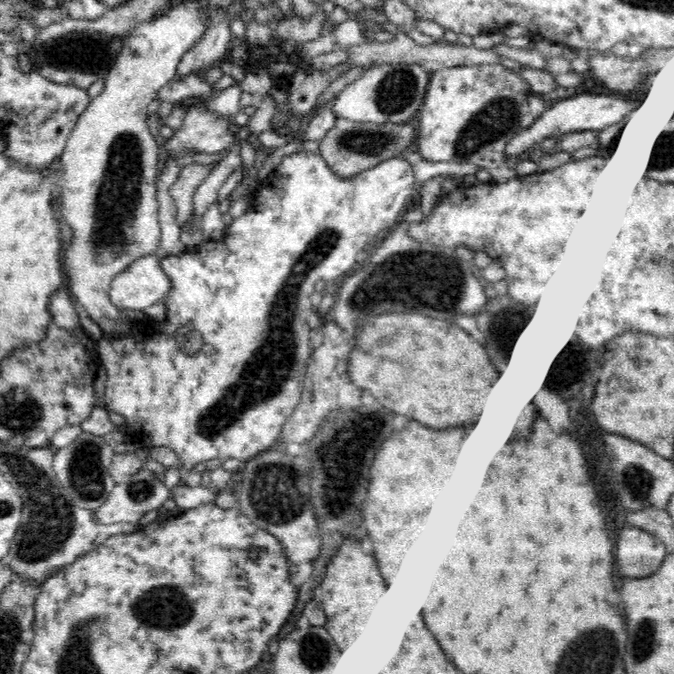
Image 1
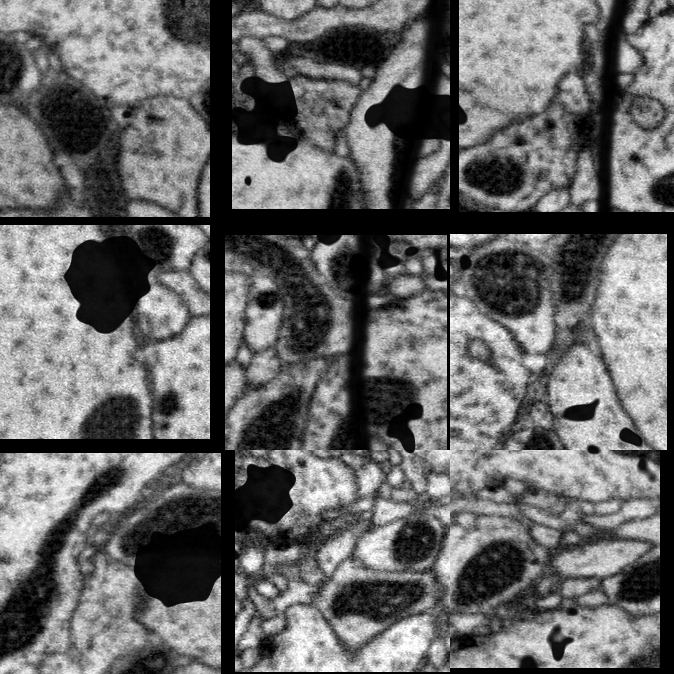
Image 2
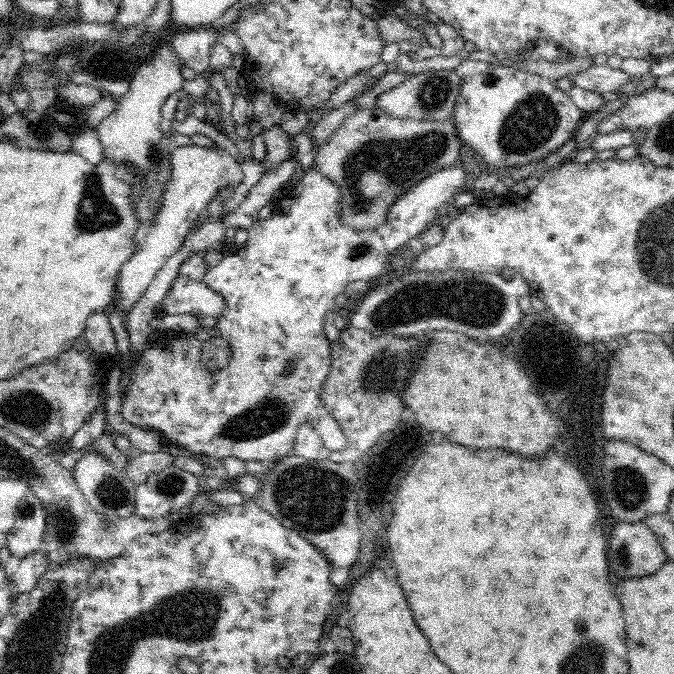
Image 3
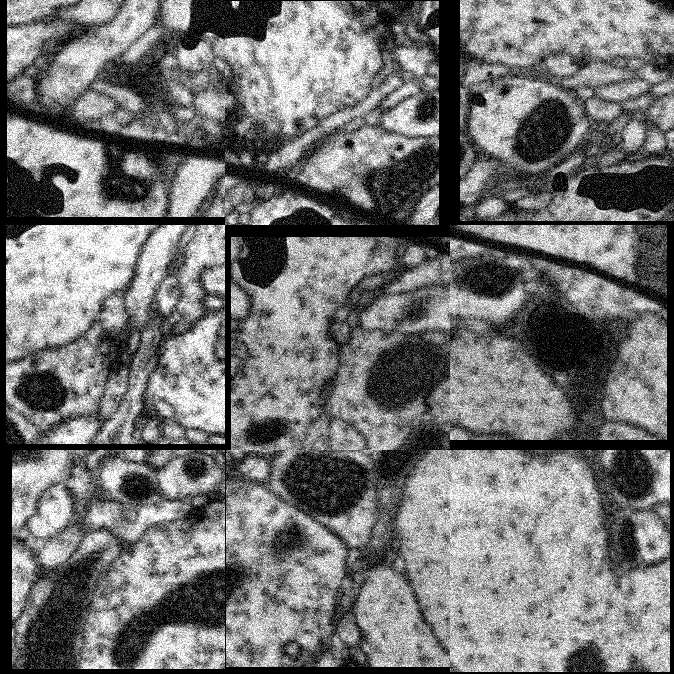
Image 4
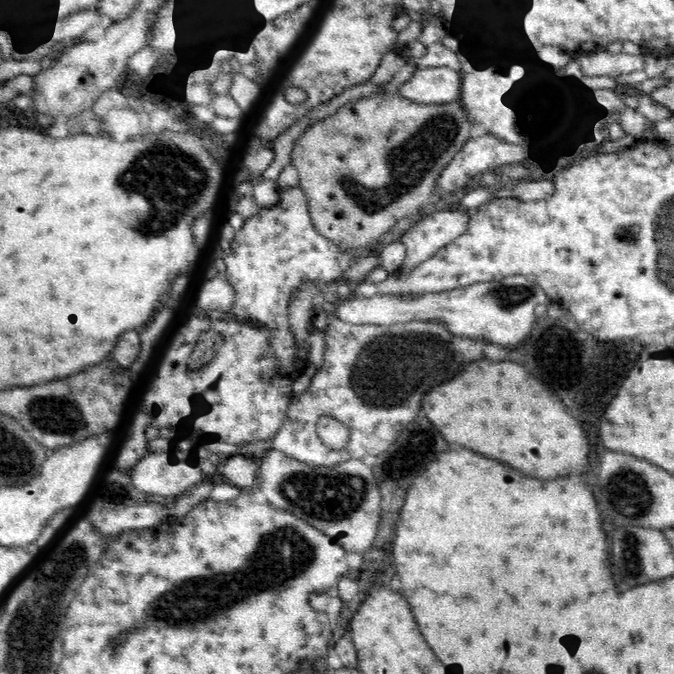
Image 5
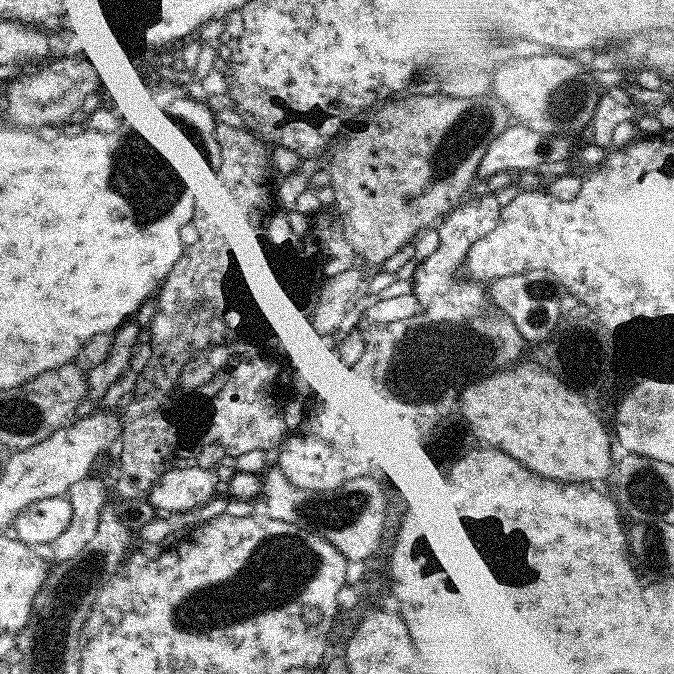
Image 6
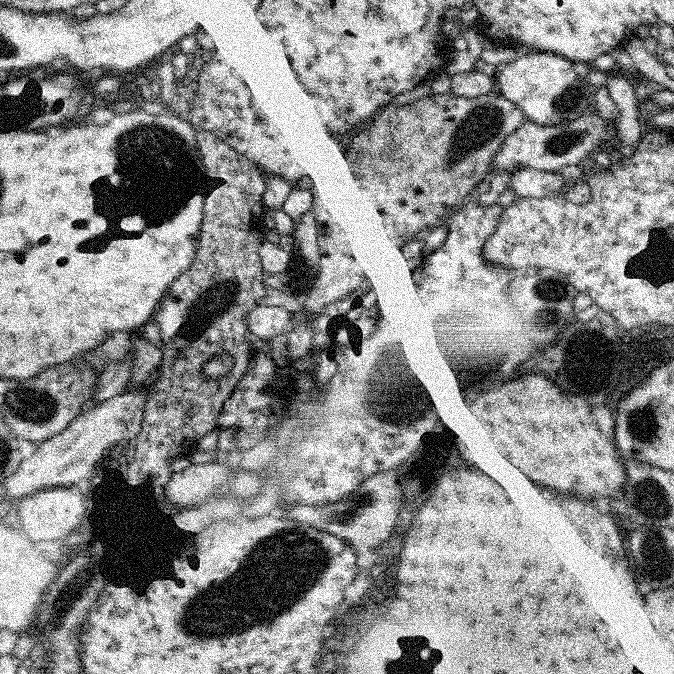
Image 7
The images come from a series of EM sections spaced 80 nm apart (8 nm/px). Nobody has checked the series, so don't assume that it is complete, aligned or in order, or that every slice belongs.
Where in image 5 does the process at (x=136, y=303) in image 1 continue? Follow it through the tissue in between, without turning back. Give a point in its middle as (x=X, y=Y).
(x=215, y=294)

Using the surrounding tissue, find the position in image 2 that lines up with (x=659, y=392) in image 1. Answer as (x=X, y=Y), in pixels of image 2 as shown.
(x=172, y=150)

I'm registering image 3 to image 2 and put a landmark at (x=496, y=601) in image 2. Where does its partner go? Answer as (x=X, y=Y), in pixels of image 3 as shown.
(x=524, y=159)

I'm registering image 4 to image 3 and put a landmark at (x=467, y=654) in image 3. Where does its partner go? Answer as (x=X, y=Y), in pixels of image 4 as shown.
(x=464, y=646)

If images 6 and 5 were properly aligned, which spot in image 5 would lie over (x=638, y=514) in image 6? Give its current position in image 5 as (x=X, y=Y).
(x=622, y=521)

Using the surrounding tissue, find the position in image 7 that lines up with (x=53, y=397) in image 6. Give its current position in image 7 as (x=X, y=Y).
(x=66, y=388)

